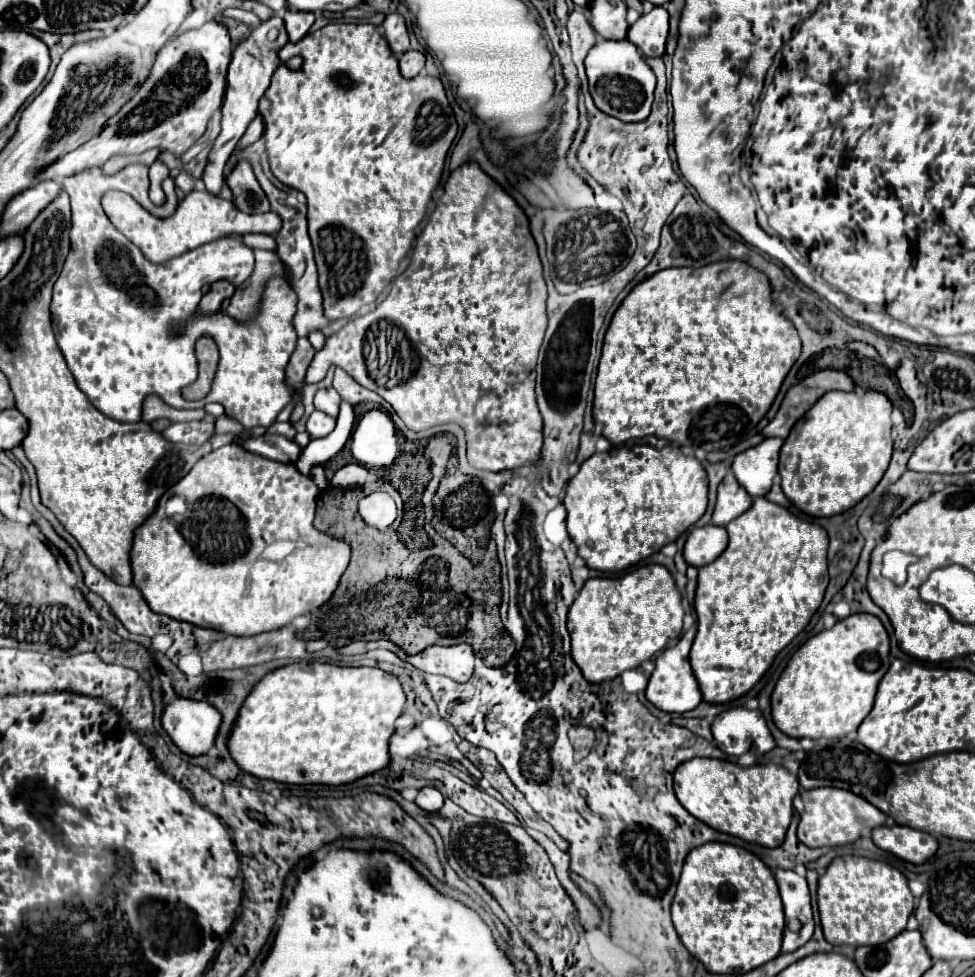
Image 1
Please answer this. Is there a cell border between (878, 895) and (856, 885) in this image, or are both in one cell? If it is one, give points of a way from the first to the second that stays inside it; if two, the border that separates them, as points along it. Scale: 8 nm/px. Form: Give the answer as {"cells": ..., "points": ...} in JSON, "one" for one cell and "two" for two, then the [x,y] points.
{"cells":"one","points":[[867,891]]}

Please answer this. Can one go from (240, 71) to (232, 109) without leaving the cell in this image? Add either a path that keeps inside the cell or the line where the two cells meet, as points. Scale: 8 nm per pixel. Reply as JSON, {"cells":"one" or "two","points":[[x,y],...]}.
{"cells":"one","points":[[241,94]]}

